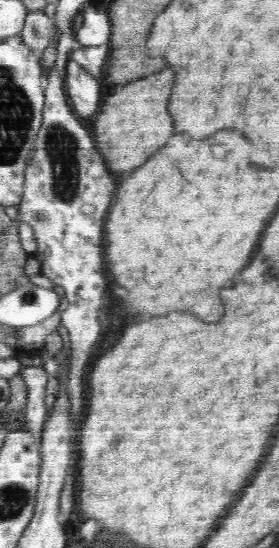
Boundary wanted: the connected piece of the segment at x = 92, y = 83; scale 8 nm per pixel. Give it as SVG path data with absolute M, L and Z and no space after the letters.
M72 59L66 66L65 86L68 101L77 116L92 118L98 113L102 100L100 81Z

